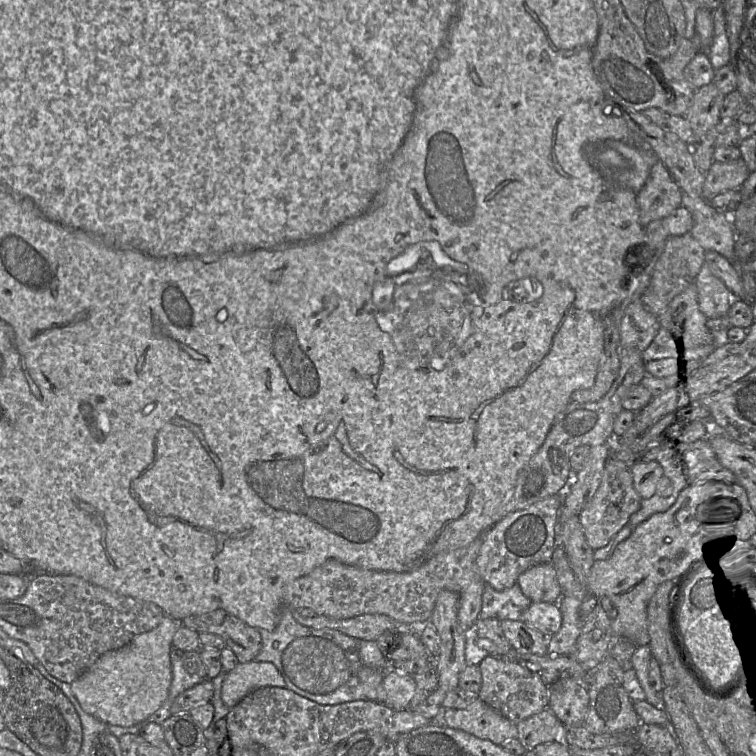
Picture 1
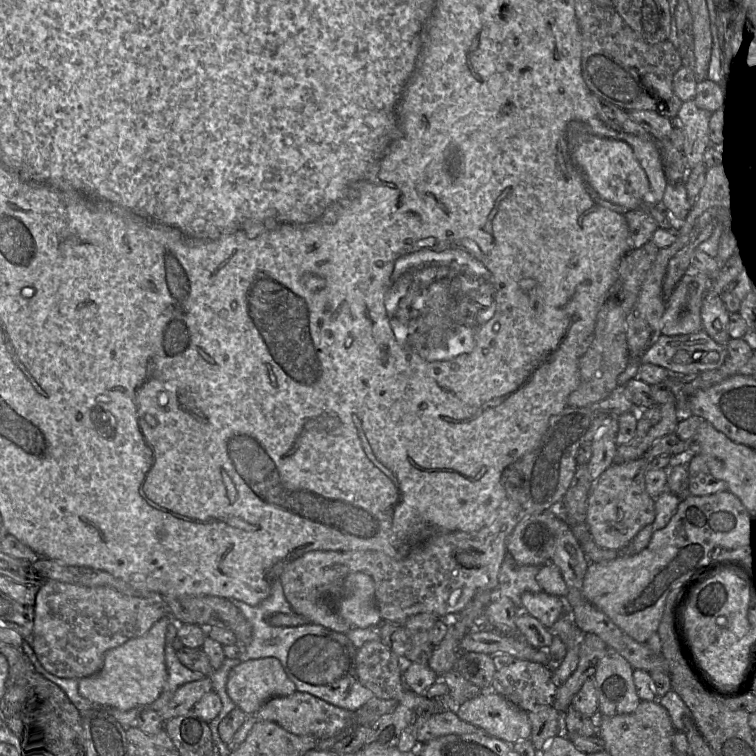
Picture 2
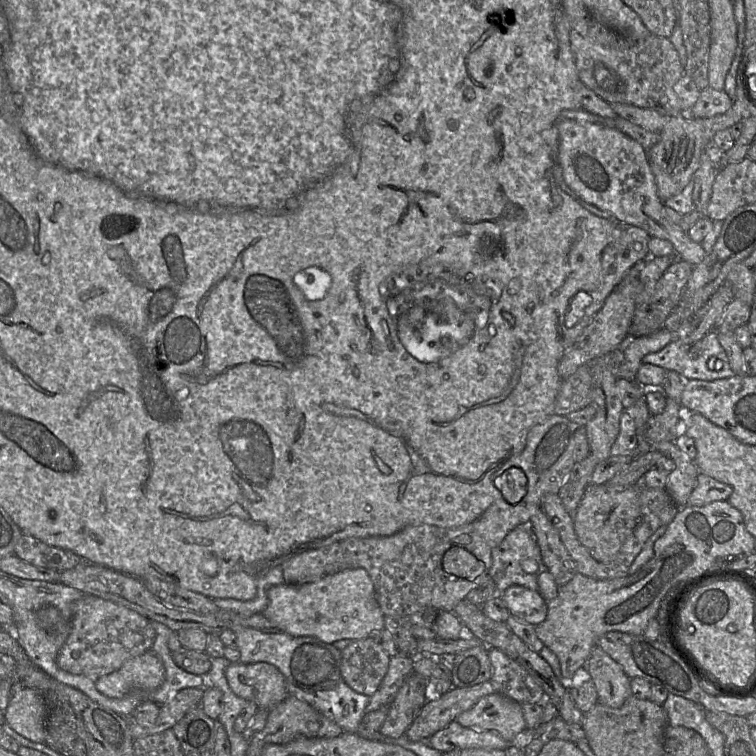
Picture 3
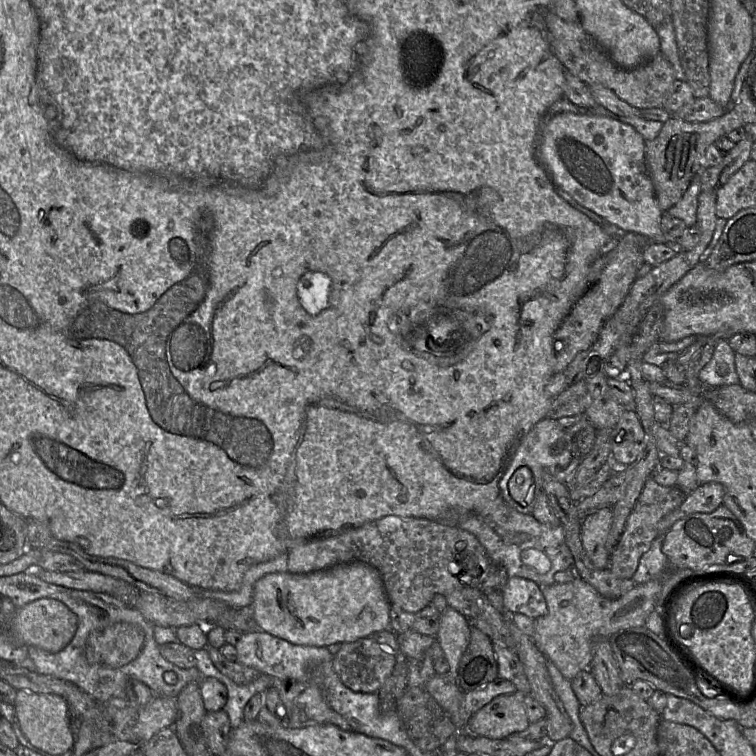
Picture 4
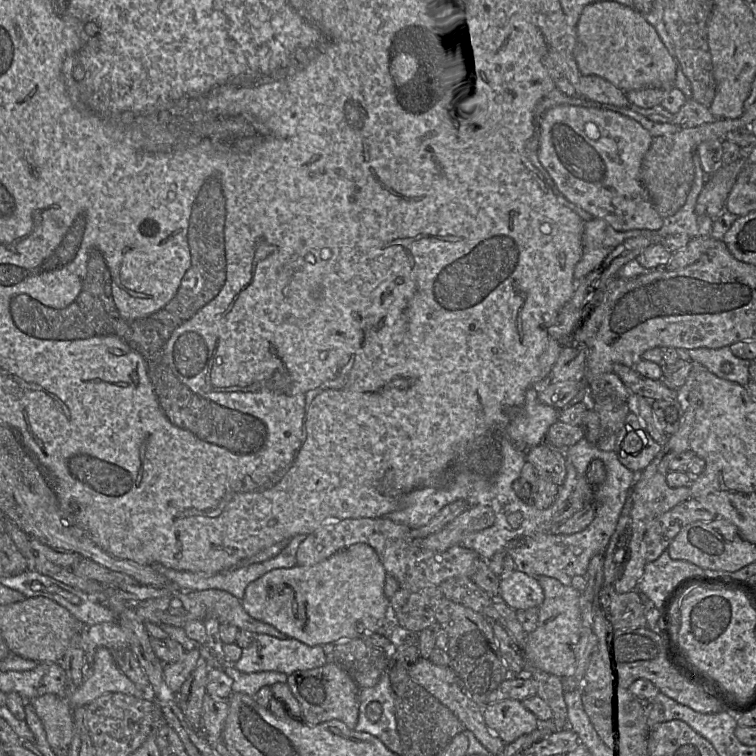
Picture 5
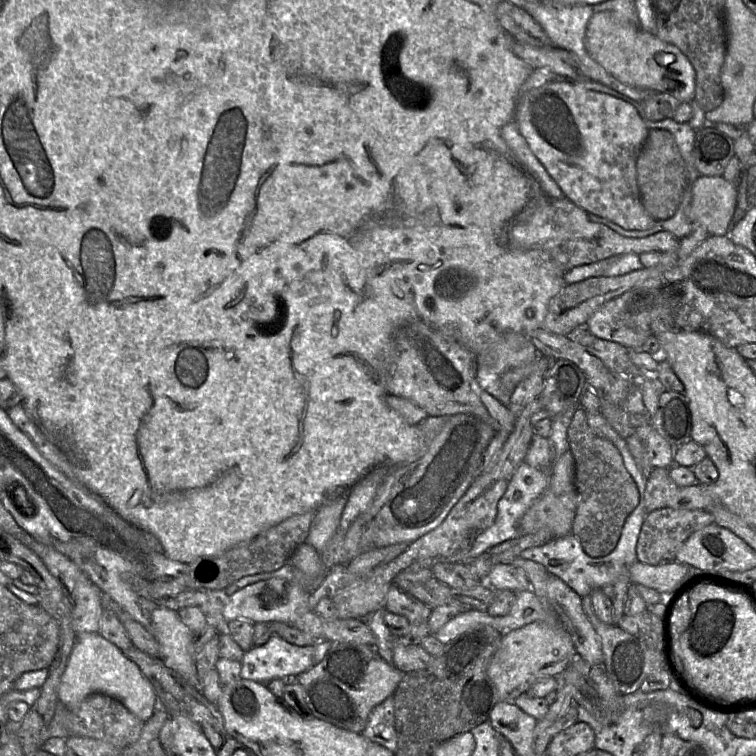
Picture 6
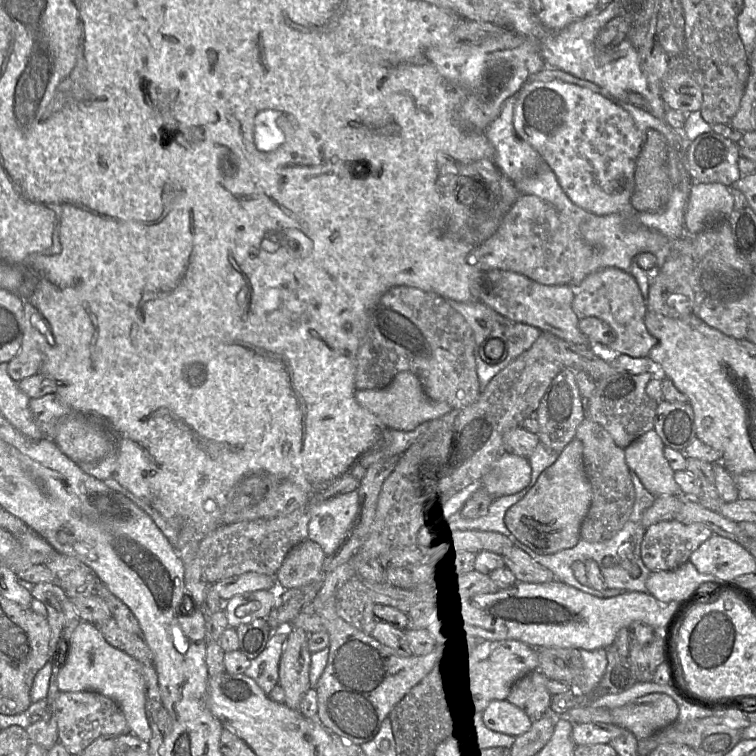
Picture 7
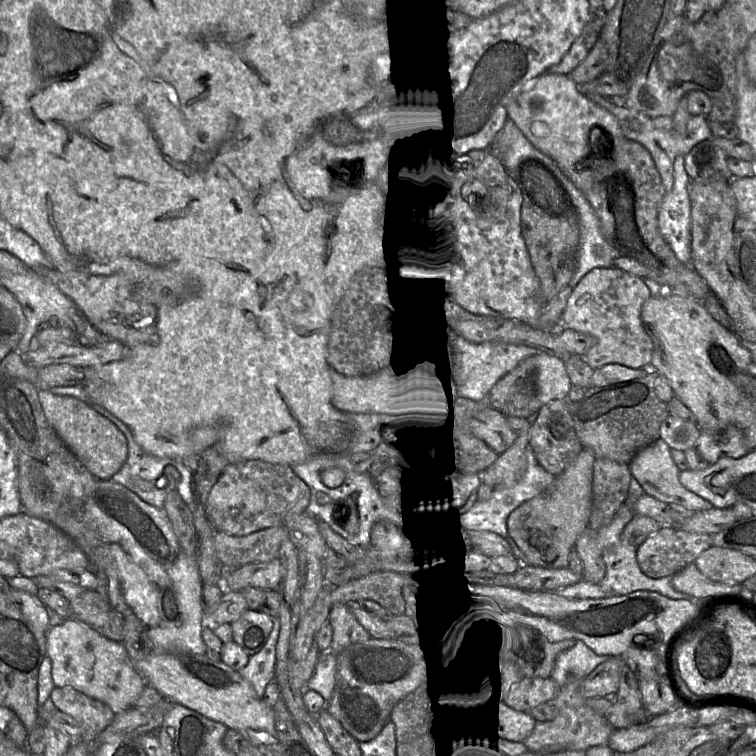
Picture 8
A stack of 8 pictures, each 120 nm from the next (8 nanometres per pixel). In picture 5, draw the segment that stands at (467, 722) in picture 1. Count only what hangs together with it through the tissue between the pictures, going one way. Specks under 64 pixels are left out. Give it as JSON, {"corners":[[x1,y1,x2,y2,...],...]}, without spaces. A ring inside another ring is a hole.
{"corners":[[506,699,483,707,484,719,489,730,505,744,529,734,540,727,536,716,522,702]]}

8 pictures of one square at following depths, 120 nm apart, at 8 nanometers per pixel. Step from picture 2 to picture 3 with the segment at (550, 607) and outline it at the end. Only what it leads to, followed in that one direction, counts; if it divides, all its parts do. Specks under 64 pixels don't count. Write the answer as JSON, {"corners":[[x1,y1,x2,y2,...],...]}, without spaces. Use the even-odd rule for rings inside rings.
{"corners":[[512,585,502,594,510,614,534,626,542,623,548,614,547,602,538,590]]}

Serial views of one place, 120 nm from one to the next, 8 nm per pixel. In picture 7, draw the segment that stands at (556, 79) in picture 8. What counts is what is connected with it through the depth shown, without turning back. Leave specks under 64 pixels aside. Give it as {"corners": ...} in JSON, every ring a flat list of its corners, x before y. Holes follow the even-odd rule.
{"corners":[[560,80,530,82,517,93,514,127,555,173,563,191,580,208,598,216,621,215,633,218,637,212,631,198,642,134,631,115,622,107,588,88]]}

